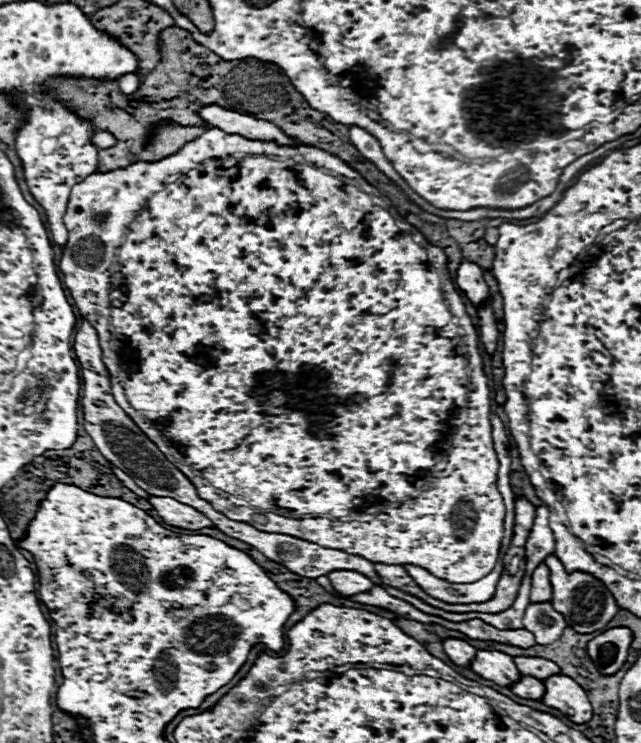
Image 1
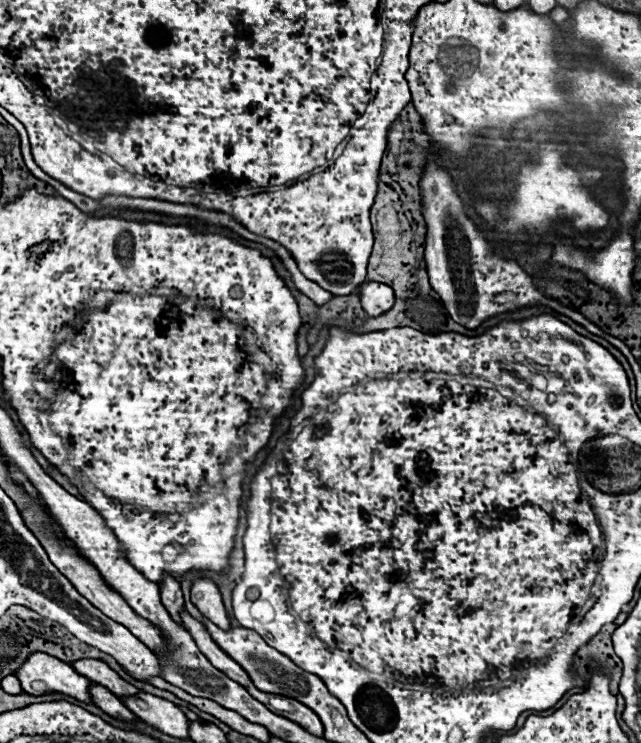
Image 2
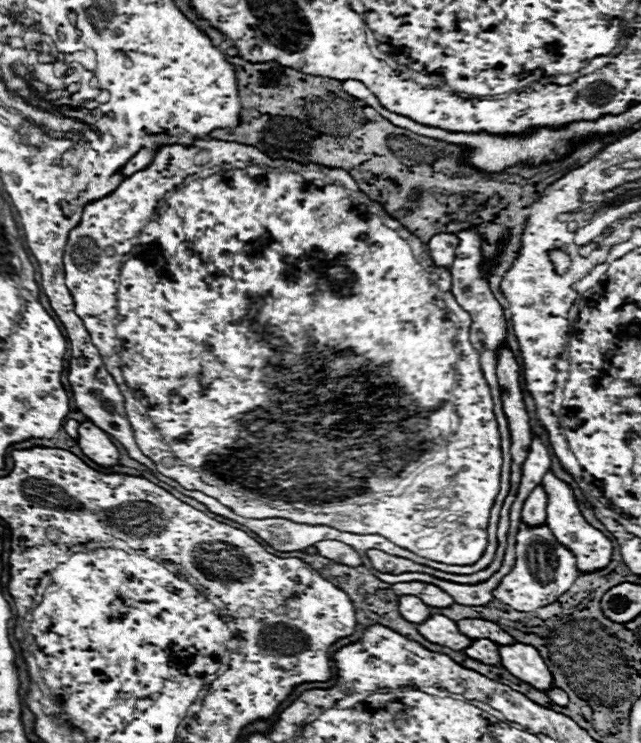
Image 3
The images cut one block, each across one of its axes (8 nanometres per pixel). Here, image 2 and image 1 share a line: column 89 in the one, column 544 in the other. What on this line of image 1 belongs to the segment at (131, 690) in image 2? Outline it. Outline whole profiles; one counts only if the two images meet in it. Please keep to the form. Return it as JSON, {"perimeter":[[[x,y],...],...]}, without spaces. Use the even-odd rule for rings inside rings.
{"perimeter":[[[520,656],[520,658],[514,658],[514,664],[520,670],[520,674],[534,676],[538,680],[544,680],[544,678],[548,678],[552,674],[560,674],[560,668],[552,660],[546,660],[546,658]]]}

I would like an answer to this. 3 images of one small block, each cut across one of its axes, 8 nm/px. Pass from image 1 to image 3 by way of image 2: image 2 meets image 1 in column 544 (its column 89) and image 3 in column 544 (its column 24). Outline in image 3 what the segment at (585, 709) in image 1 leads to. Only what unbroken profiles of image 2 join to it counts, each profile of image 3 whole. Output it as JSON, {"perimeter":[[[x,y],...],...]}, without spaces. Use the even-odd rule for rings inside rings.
{"perimeter":[[[520,642],[512,646],[500,646],[500,658],[502,666],[512,676],[534,686],[536,690],[548,692],[554,688],[554,676],[534,646]]]}

